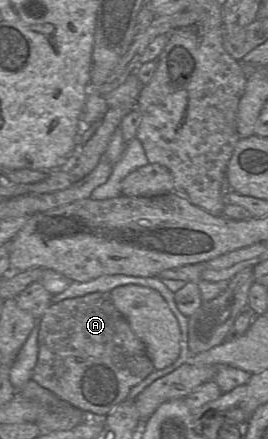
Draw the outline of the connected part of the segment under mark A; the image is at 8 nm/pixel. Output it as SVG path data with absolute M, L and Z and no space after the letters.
M92 292L52 303L39 319L38 360L31 379L90 417L104 418L128 398L131 388L155 370L144 343L114 306L110 292Z

